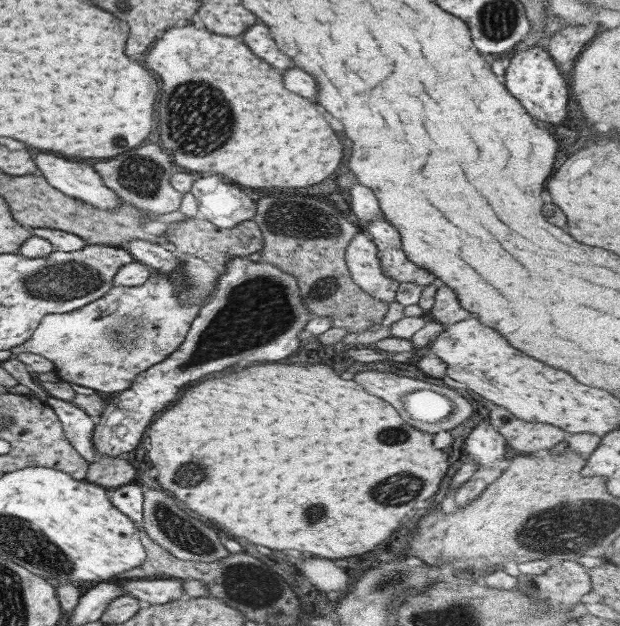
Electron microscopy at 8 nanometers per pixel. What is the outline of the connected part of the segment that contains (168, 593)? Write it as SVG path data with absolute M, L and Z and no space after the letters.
M131 579L120 588L124 594L148 602L150 605L163 605L183 598L181 579Z

